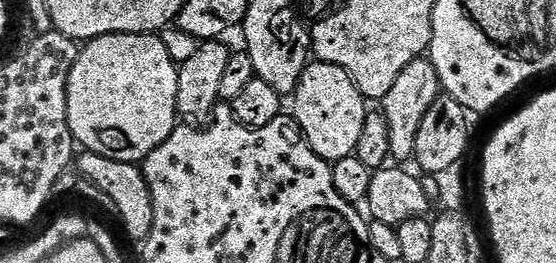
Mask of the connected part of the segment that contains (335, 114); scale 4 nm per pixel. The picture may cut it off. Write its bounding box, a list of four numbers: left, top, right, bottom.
[292,60,368,163]

